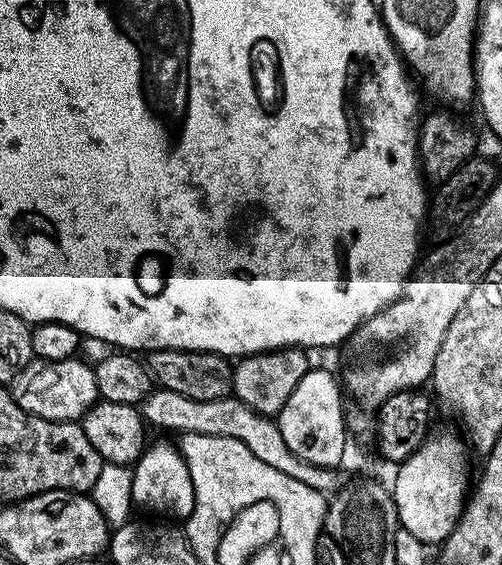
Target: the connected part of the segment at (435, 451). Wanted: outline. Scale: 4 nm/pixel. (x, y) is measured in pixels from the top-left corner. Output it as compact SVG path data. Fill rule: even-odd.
M436 435L424 440L423 445L405 461L399 464L396 475L396 484L391 484L392 500L396 503L396 518L403 530L414 533L418 541L425 545L443 544L448 535L456 528L466 506L466 496L470 491L470 479L468 483L468 463L464 460L466 447L452 435Z

